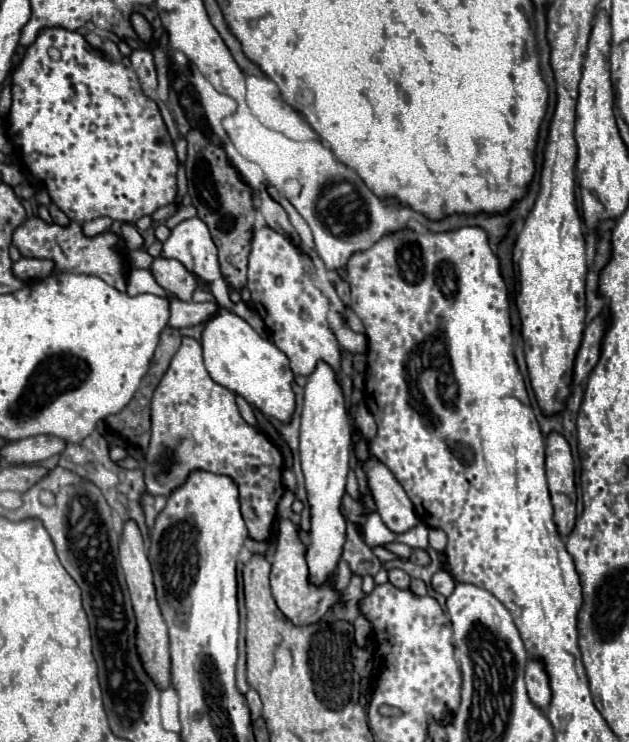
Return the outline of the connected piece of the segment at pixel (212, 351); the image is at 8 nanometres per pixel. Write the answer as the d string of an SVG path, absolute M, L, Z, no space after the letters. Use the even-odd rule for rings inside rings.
M220 308L218 314L206 322L202 348L206 370L214 382L238 392L248 404L256 406L266 416L272 416L284 424L290 422L296 408L296 396L292 390L294 372L290 370L286 354L280 352L270 340L252 330L252 326L240 316Z

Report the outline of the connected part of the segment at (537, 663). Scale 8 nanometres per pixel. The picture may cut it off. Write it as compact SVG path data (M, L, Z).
M530 658L526 666L526 686L528 686L528 696L538 704L538 708L546 708L550 704L550 680L544 670L544 662L538 658Z

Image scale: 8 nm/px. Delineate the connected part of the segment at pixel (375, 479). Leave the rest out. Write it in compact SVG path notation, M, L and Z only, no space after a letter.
M362 440L356 446L356 456L358 456L358 460L364 462L370 492L376 500L376 508L378 508L382 522L392 532L412 530L418 524L418 518L414 514L414 506L412 506L410 498L406 496L404 488L398 484L398 480L394 480L394 474L384 464L380 464L378 460L368 456L366 440Z

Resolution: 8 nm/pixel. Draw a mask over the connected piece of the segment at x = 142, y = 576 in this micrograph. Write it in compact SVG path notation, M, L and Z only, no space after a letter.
M126 520L120 536L120 560L122 568L126 574L126 582L130 588L132 604L134 604L134 614L138 620L138 652L142 656L142 664L150 676L154 676L154 682L160 688L166 688L170 684L170 650L168 650L168 628L162 618L160 606L156 602L156 590L154 590L154 578L152 578L152 568L146 556L144 540L140 534L140 528L134 520Z

